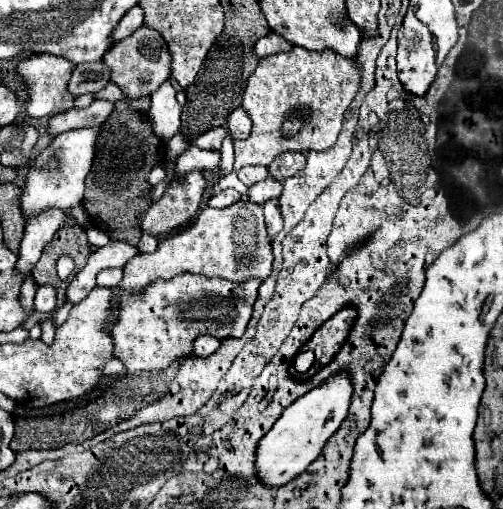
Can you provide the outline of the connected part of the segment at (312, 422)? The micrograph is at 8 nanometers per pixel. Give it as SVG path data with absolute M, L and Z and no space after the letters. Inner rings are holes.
M340 369L332 373L324 383L320 383L320 387L296 399L258 443L256 453L258 477L270 487L280 487L292 481L296 475L300 475L320 455L324 443L340 429L342 421L348 415L352 393L354 393L352 373L348 369Z

